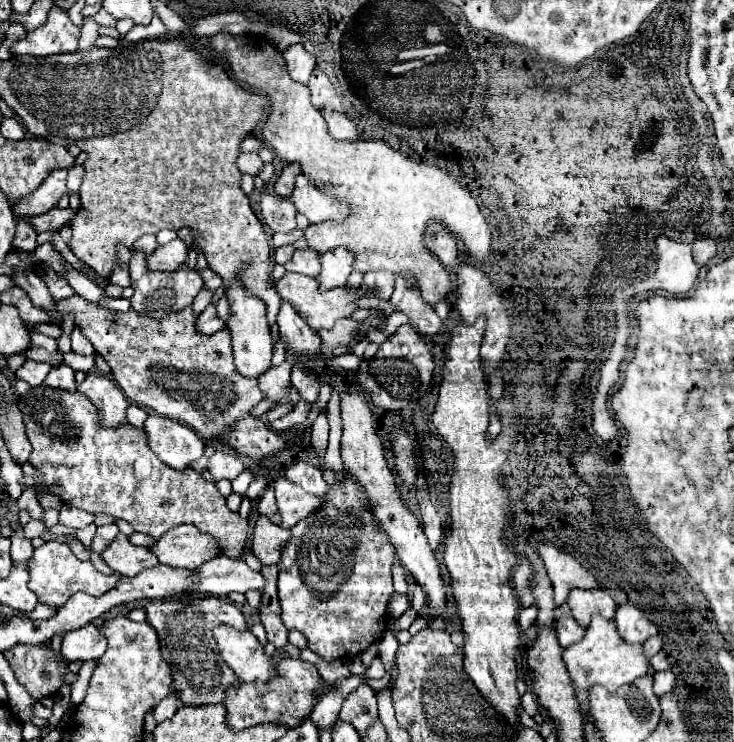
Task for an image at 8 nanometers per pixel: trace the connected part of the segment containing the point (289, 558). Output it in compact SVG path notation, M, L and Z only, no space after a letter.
M351 479L331 483L323 499L325 507L321 507L321 511L307 515L307 519L291 527L291 541L281 551L281 561L277 563L277 590L285 627L301 631L309 641L309 649L331 663L335 659L361 655L383 635L389 619L387 603L393 595L391 569L395 551L381 525L375 521L361 485Z

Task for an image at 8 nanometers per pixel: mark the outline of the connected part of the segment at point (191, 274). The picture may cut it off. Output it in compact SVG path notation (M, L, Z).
M133 253L131 255L129 273L131 273L131 287L135 291L133 297L129 299L131 301L131 309L135 309L139 315L149 315L153 319L165 319L169 313L189 307L193 303L195 295L203 287L203 279L201 279L197 269L179 267L177 271L171 271L171 273L149 271L147 269L147 259L141 253Z

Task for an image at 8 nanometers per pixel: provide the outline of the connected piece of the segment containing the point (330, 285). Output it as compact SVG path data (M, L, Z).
M337 247L335 251L321 253L321 273L317 275L317 283L321 289L335 289L347 283L353 265L353 253L345 247Z

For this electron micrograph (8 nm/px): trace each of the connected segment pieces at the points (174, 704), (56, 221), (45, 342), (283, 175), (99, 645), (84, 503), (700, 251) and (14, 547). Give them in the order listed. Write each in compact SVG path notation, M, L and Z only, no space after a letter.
M171 689L171 693L155 707L155 711L153 711L153 717L155 717L155 721L157 723L161 723L161 721L165 721L165 719L169 719L179 707L183 705L183 701L179 699L179 693L177 691L173 691Z
M53 207L53 211L47 211L45 215L33 217L31 221L35 223L35 231L37 231L37 233L43 233L43 231L47 231L47 229L61 229L61 227L63 227L65 223L69 223L73 217L75 217L75 211L73 211L73 209Z
M31 333L31 347L25 355L31 361L51 363L53 367L59 367L63 363L63 355L57 349L57 341L39 333Z
M291 163L291 165L285 165L283 171L277 175L275 183L273 183L273 193L283 197L283 199L289 199L291 197L291 191L293 191L293 185L295 185L295 177L301 173L301 165L299 163Z
M85 625L77 631L69 631L69 635L63 637L61 655L65 661L93 661L99 659L107 649L107 639L99 633L95 625Z
M35 387L25 397L21 397L19 407L23 411L27 437L33 445L29 463L37 467L37 471L43 475L43 483L49 487L49 491L57 493L65 503L89 511L93 515L107 513L115 519L125 519L133 525L135 531L147 533L153 539L159 539L173 525L181 523L195 525L199 531L213 535L213 539L221 543L223 557L241 559L247 545L249 521L243 519L239 513L231 513L229 507L225 505L225 497L217 491L215 483L205 481L203 475L197 473L195 469L175 471L165 463L161 463L147 447L147 437L143 431L133 429L129 423L117 429L101 427L93 403L89 403L89 399L85 399L85 395L81 393Z
M697 239L693 243L693 257L699 265L705 265L707 261L711 261L717 253L717 245L711 239Z
M19 525L19 527L13 529L13 533L11 533L11 559L13 559L13 563L23 563L23 565L27 565L29 559L31 559L31 555L33 555L33 545L31 545L31 541L25 537L23 527Z

